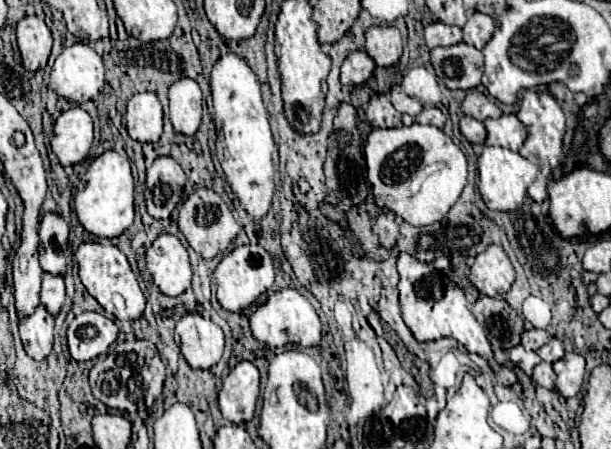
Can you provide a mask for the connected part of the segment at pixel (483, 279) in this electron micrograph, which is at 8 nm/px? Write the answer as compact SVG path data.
M489 246L475 258L469 280L485 296L505 296L515 282L515 270L501 246Z

